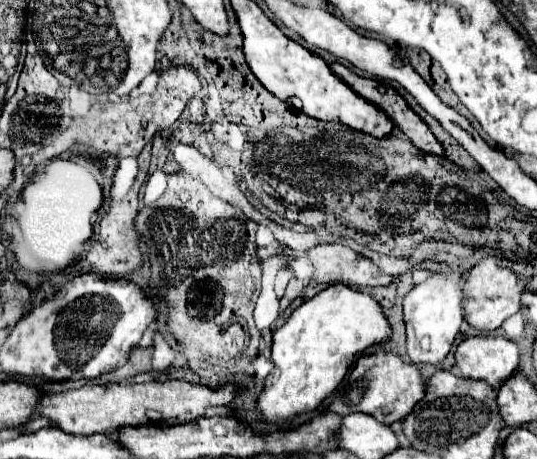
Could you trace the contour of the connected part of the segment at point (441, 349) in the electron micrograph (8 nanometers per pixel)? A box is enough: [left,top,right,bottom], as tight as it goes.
[404,264,464,364]

